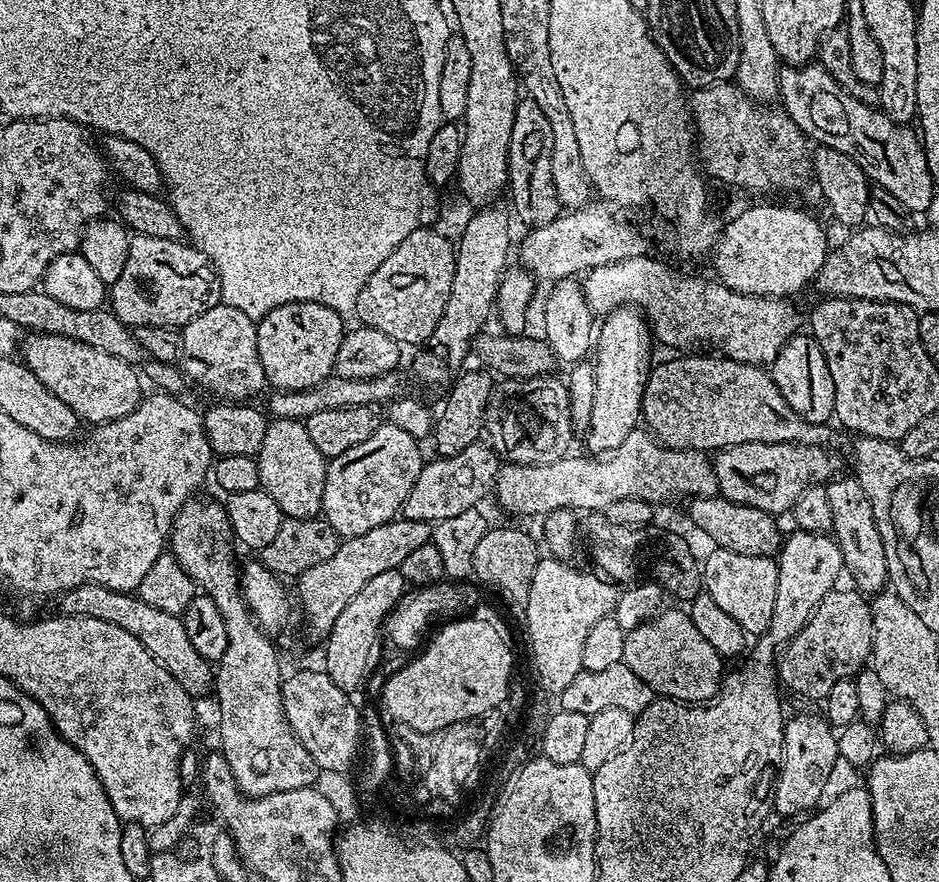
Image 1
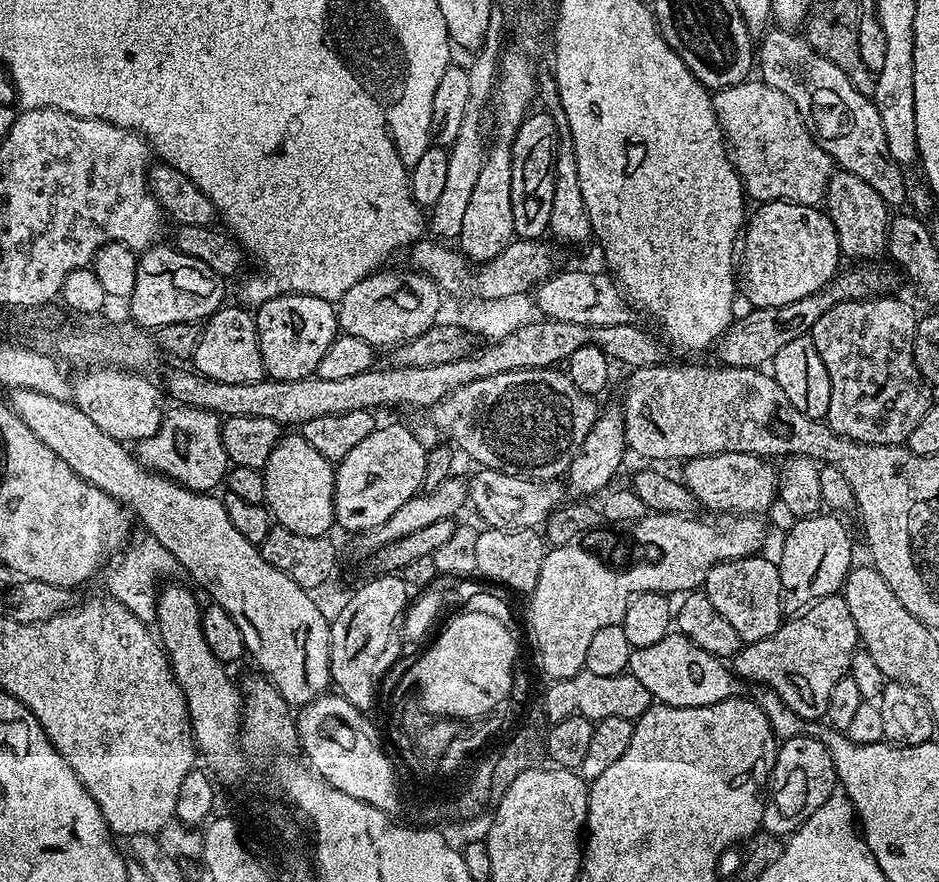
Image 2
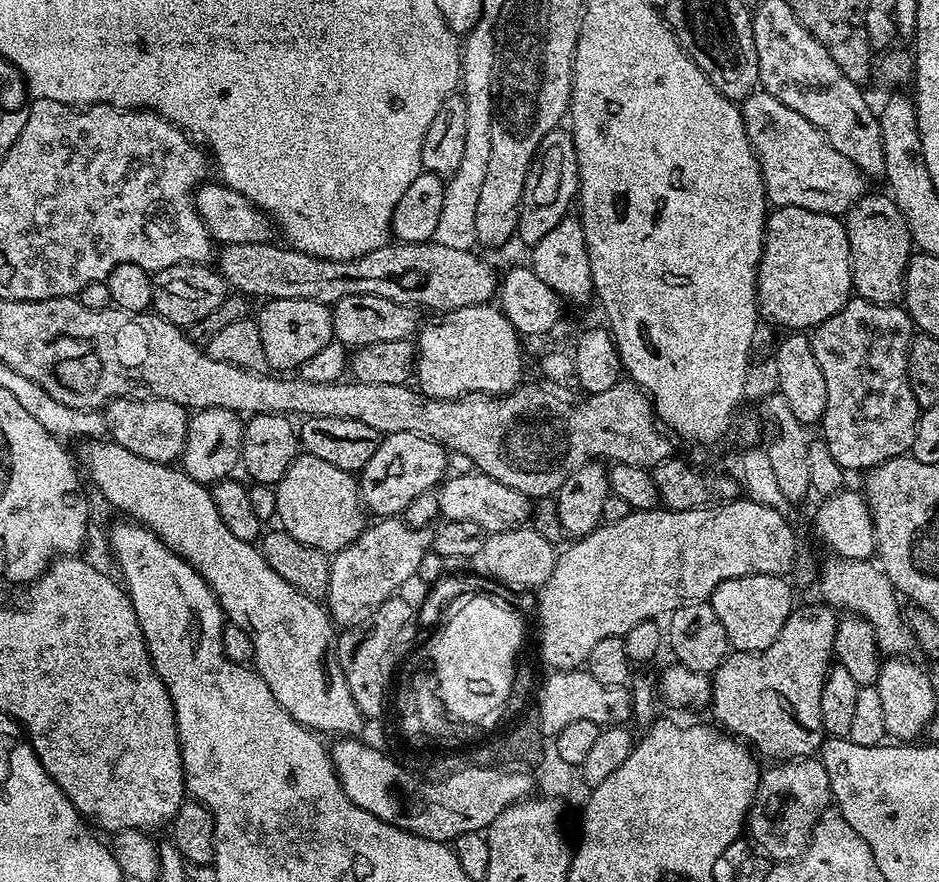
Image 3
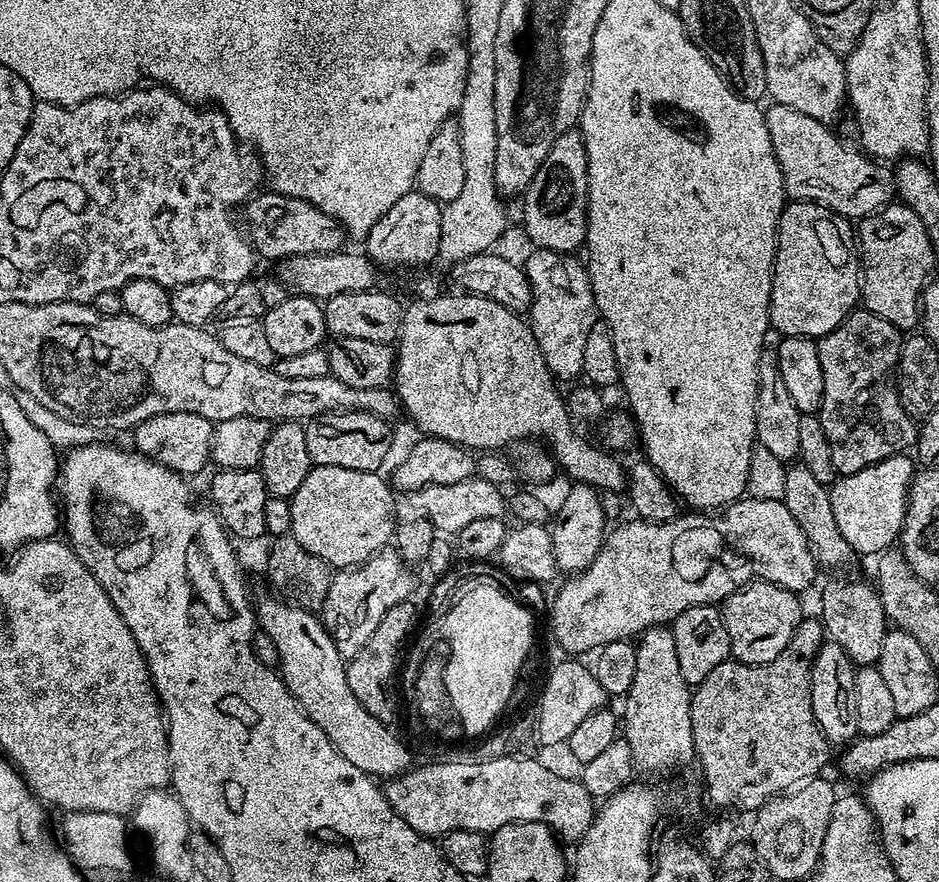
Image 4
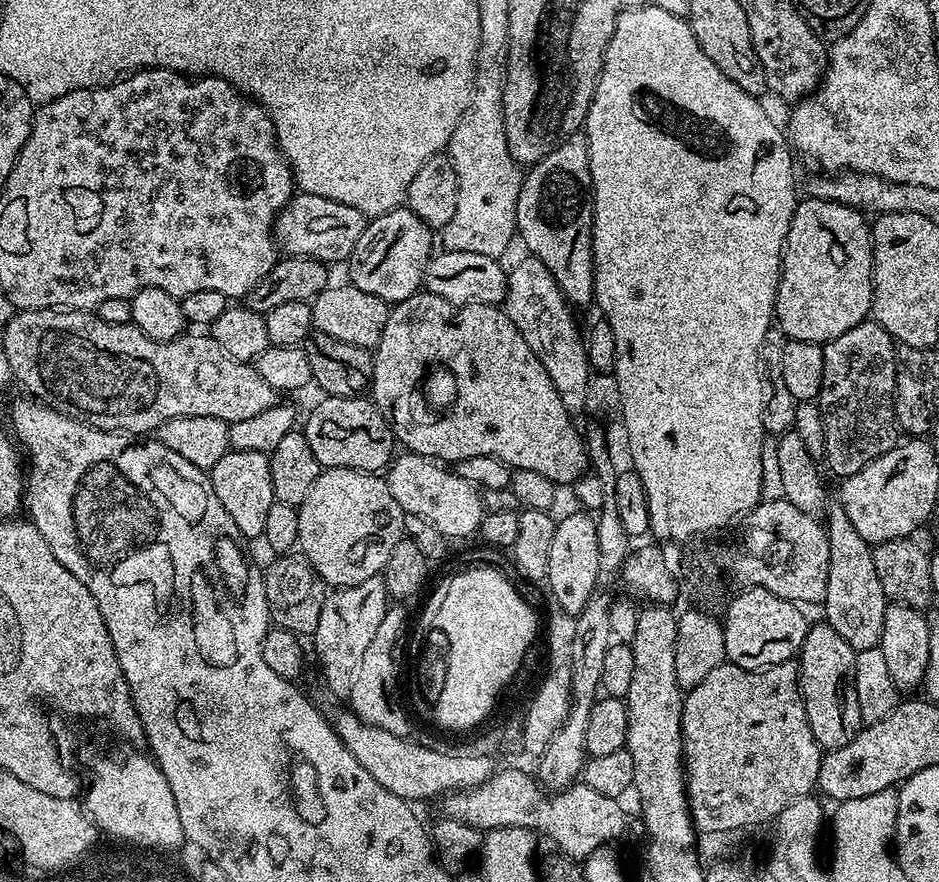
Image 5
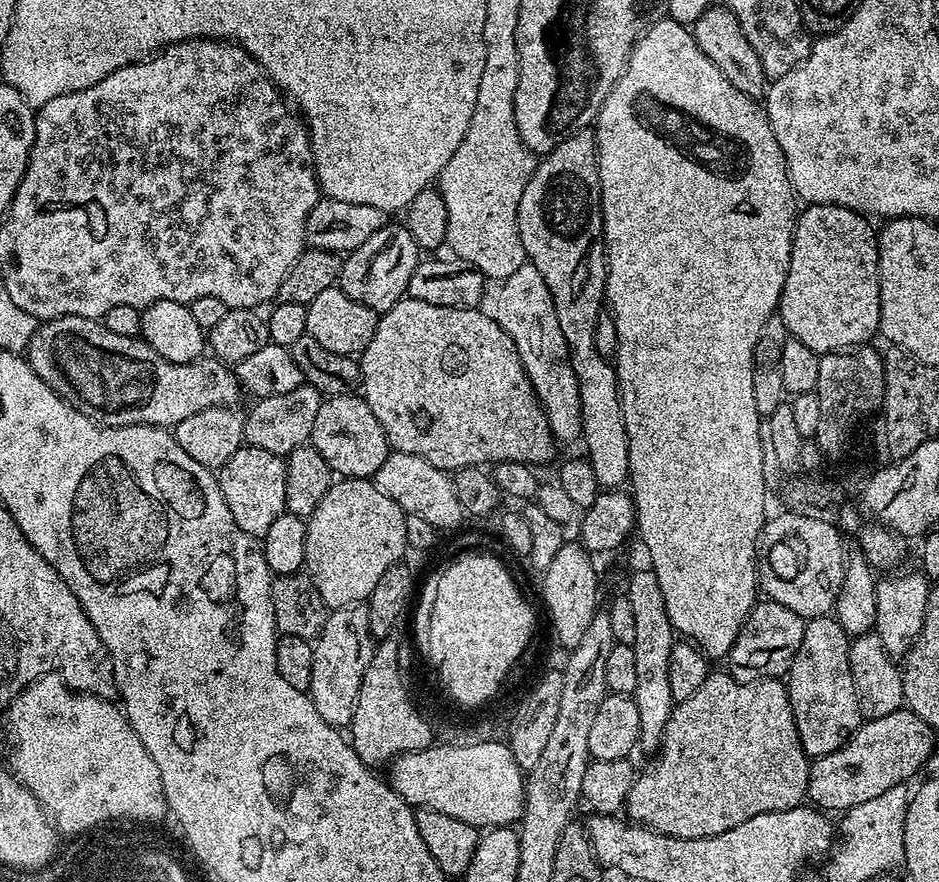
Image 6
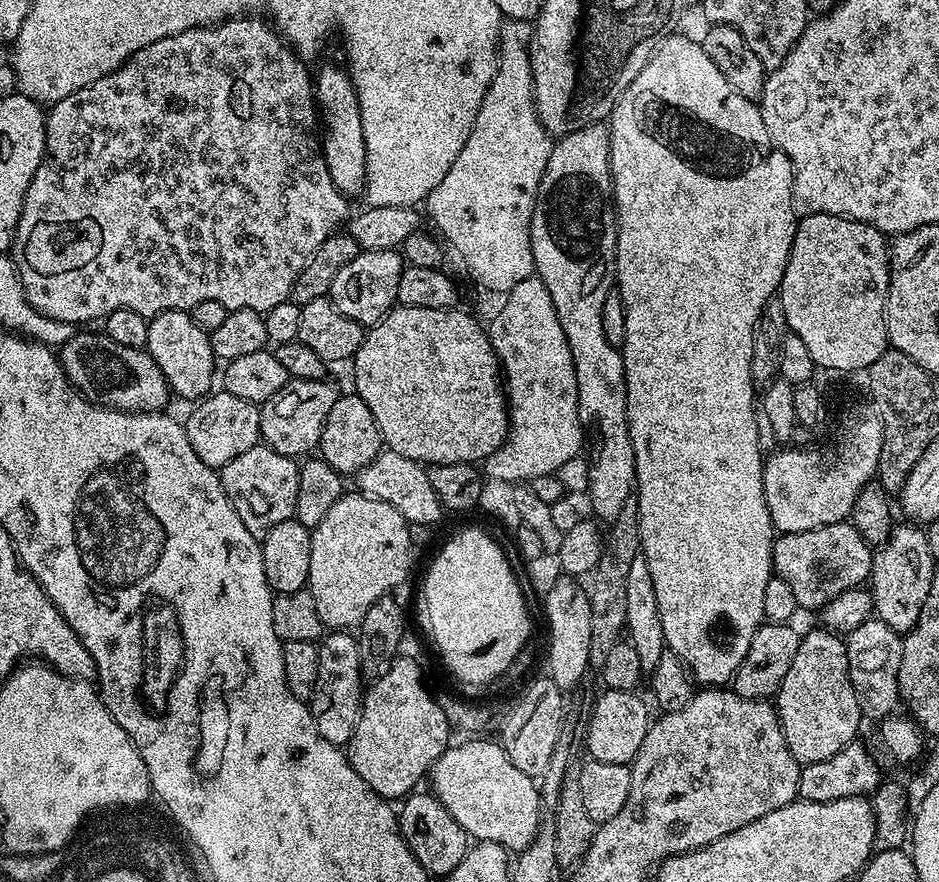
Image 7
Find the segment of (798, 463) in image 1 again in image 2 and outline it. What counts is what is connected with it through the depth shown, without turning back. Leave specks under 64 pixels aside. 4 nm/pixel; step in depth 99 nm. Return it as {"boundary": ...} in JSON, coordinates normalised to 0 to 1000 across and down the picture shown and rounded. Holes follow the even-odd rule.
{"boundary":[[[774,512],[773,515],[760,515],[759,517],[744,517],[738,522],[727,523],[728,540],[726,548],[735,556],[735,560],[745,573],[755,576],[758,583],[814,583],[821,571],[829,567],[829,531],[821,520],[803,515],[786,515]]]}

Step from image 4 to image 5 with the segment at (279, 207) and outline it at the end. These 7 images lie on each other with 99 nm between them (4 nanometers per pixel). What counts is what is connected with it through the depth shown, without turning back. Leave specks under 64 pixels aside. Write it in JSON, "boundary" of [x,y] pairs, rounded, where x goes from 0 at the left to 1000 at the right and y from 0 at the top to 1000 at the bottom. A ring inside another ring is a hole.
{"boundary":[[[319,218],[312,221],[306,234],[301,236],[292,251],[292,271],[299,282],[309,290],[329,290],[343,298],[357,302],[358,298],[370,296],[381,270],[386,270],[386,261],[390,253],[388,246],[377,234],[368,234],[364,229],[356,229],[351,224],[343,224],[339,220]]]}

